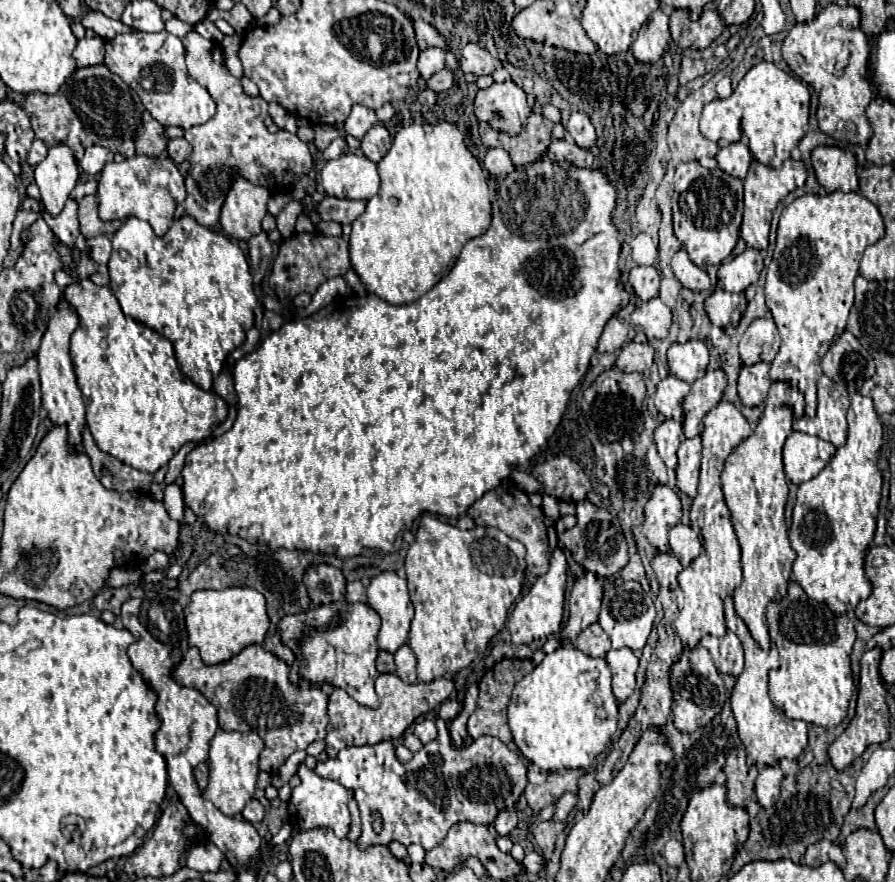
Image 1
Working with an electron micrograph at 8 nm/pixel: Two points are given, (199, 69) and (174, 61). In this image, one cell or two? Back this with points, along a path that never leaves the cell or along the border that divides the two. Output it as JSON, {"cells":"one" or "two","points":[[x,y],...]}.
{"cells":"two","points":[[181,38],[185,47],[185,62],[190,77],[208,90],[216,104],[216,114],[209,121],[206,121],[203,125],[185,130]]}

